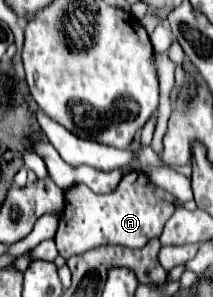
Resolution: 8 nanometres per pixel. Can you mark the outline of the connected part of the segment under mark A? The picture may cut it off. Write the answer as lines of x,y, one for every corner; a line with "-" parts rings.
129,172
127,176
123,176
115,192
103,196
87,190
87,186
83,184
75,184
65,194
65,210
59,218
55,244
63,258
71,258
73,254
83,254
103,244
141,248
147,244
149,238
161,234
165,222
179,206
181,202
173,194
155,186
141,172

